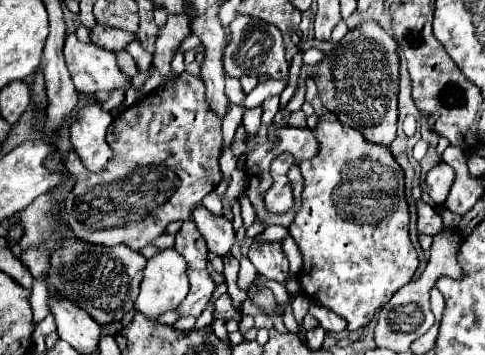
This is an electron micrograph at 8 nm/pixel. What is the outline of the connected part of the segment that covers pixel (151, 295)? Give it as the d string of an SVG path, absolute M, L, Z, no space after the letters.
M164 249L156 257L152 257L144 269L144 281L140 285L140 295L134 303L134 309L148 317L148 321L158 321L166 311L176 309L188 293L188 277L186 277L186 261L174 249Z

